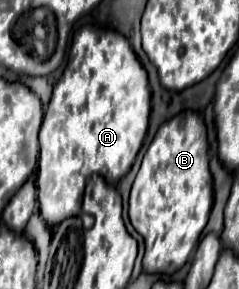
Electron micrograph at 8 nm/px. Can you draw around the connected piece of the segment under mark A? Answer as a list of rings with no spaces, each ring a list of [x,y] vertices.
[[[85,26],[74,33],[72,45],[68,51],[68,63],[54,87],[52,99],[44,113],[42,129],[38,139],[40,152],[36,171],[36,187],[40,215],[46,223],[54,225],[66,217],[80,213],[82,193],[86,179],[92,173],[102,175],[108,183],[120,181],[128,169],[132,167],[136,153],[142,147],[146,129],[148,129],[148,115],[150,115],[150,89],[148,89],[148,75],[140,63],[128,39],[118,31],[96,29]]]

